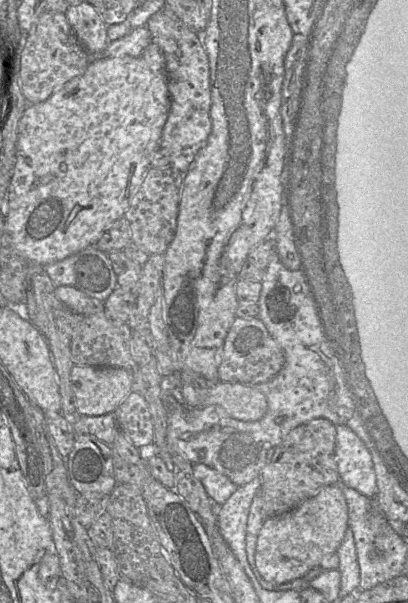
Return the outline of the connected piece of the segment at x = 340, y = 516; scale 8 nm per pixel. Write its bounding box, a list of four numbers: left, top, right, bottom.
[256,485,348,585]

